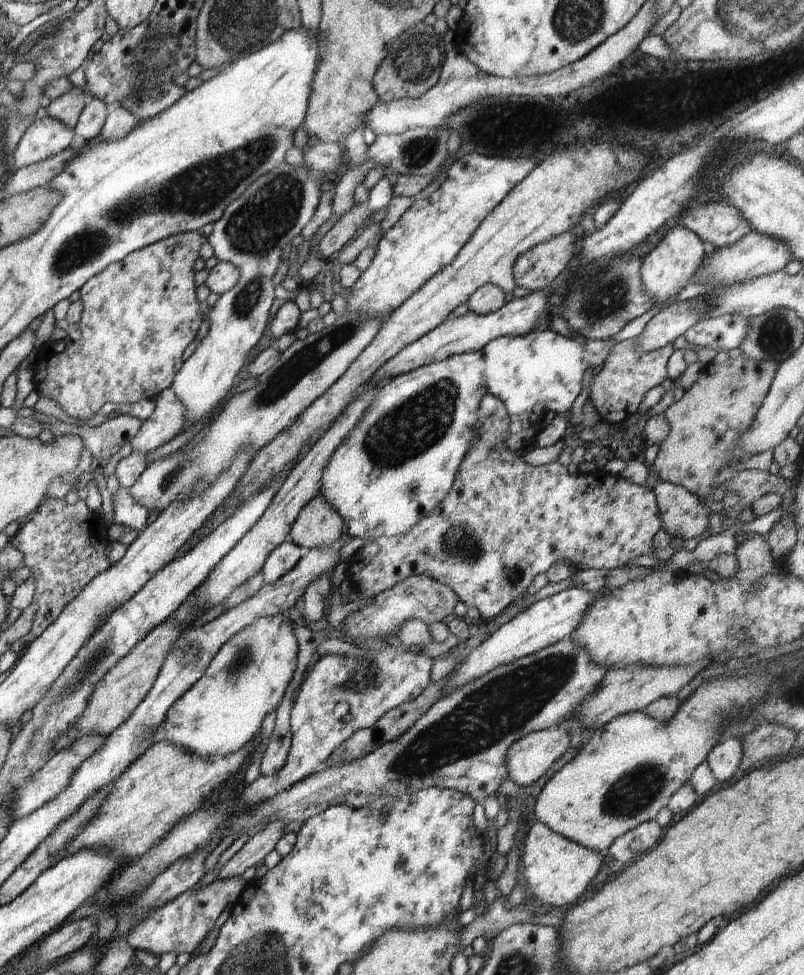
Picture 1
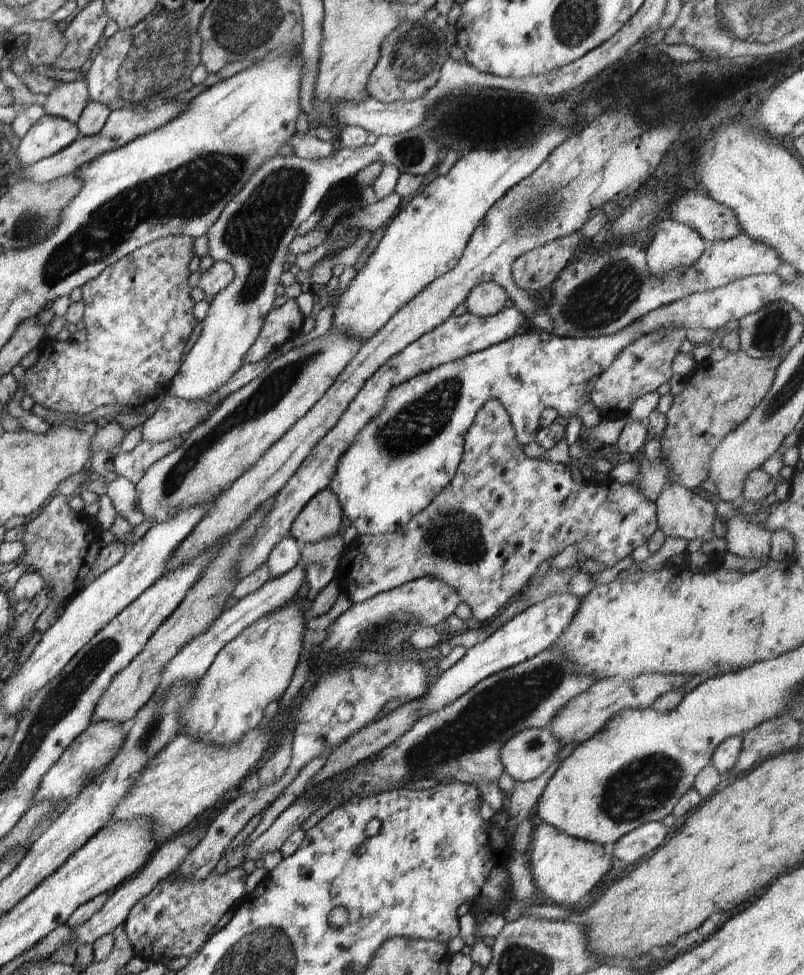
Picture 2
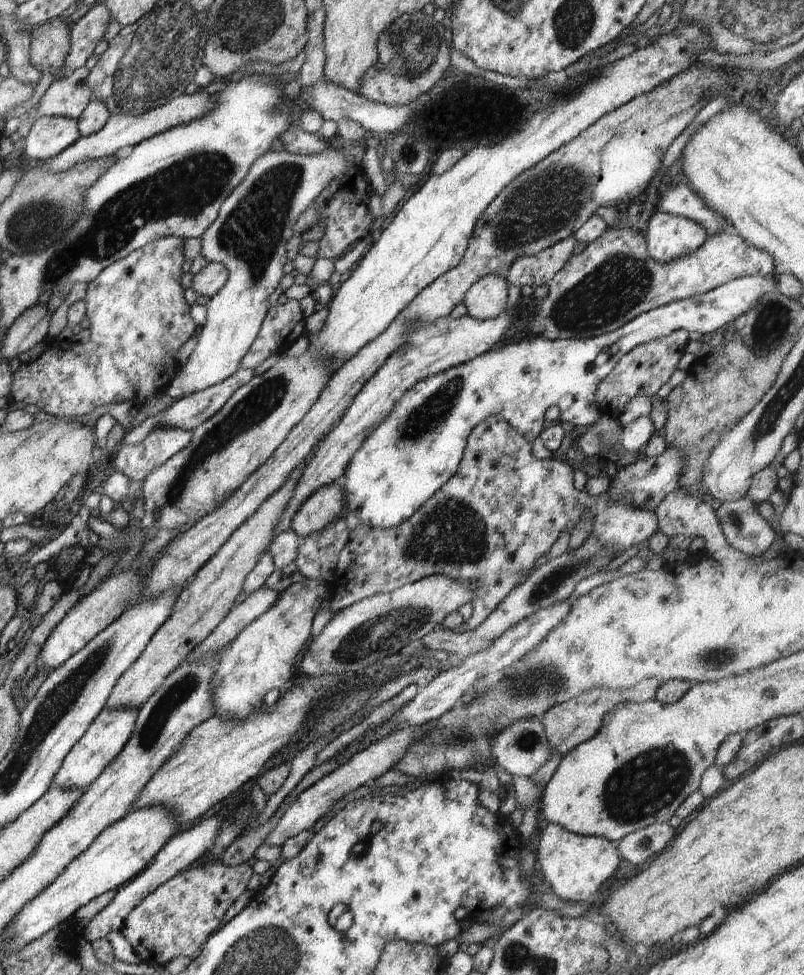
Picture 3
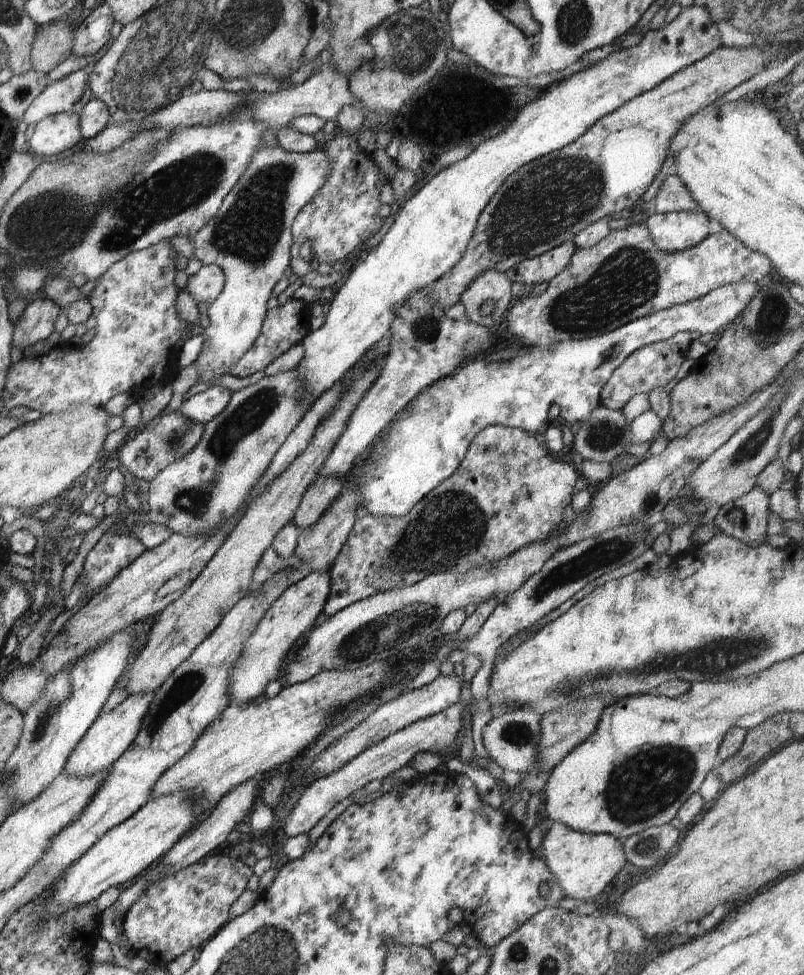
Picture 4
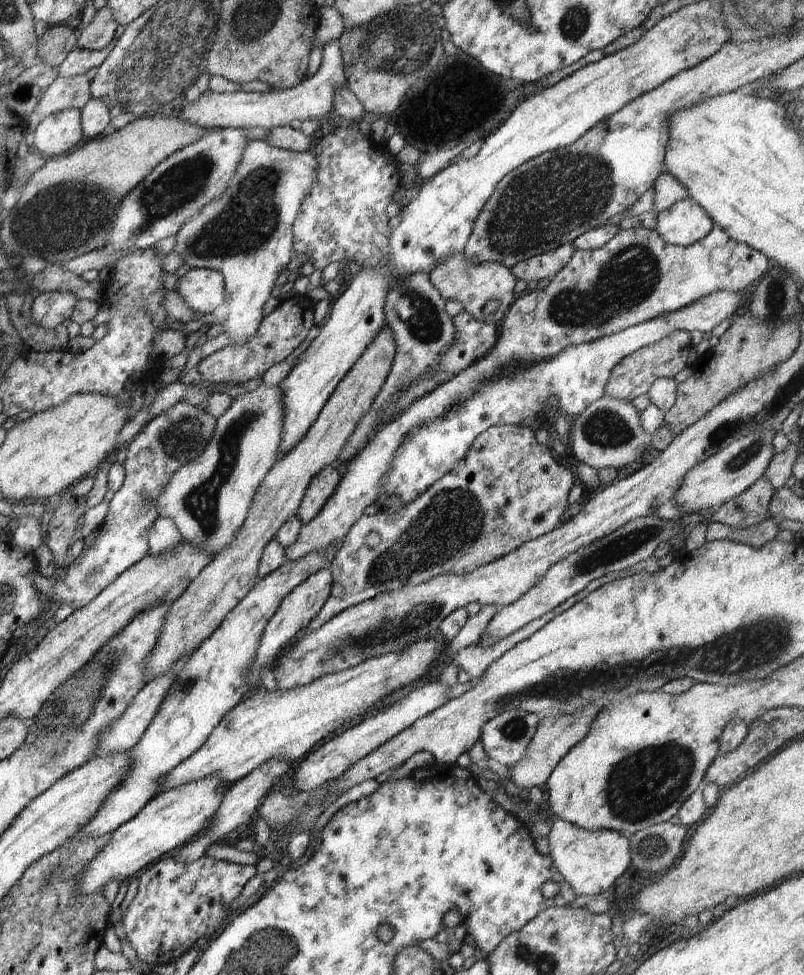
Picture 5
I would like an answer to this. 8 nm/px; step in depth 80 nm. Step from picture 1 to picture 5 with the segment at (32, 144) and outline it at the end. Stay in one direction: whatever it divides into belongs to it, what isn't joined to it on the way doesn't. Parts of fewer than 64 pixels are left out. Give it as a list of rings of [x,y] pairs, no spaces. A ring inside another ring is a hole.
[[[63,110],[43,118],[38,124],[32,149],[45,158],[59,157],[75,148],[83,135],[81,111]]]

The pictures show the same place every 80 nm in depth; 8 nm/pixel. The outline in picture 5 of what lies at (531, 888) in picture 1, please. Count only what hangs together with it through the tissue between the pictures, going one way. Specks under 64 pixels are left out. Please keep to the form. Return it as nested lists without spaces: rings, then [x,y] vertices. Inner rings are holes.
[[[556,818],[549,833],[551,859],[557,871],[567,880],[577,895],[600,894],[608,890],[631,865],[627,836],[615,830],[589,831],[571,822]]]

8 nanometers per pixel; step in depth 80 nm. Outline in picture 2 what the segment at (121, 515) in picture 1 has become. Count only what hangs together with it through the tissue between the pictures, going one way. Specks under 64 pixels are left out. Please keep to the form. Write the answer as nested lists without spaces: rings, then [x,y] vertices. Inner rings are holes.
[[[114,478],[107,486],[107,495],[112,500],[115,511],[124,516],[133,527],[138,526],[144,520],[140,508],[136,505],[138,502],[135,484],[127,478]]]

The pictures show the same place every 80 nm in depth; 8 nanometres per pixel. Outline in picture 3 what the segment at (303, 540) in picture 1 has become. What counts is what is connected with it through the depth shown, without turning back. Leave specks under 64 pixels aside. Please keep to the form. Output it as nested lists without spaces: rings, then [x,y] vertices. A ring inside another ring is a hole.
[[[337,482],[324,485],[318,490],[312,492],[312,494],[304,500],[302,506],[294,513],[291,520],[291,529],[299,536],[300,539],[308,536],[309,534],[325,529],[325,526],[328,523],[331,523],[334,519],[341,516],[342,508],[344,508],[343,496],[343,490]]]

